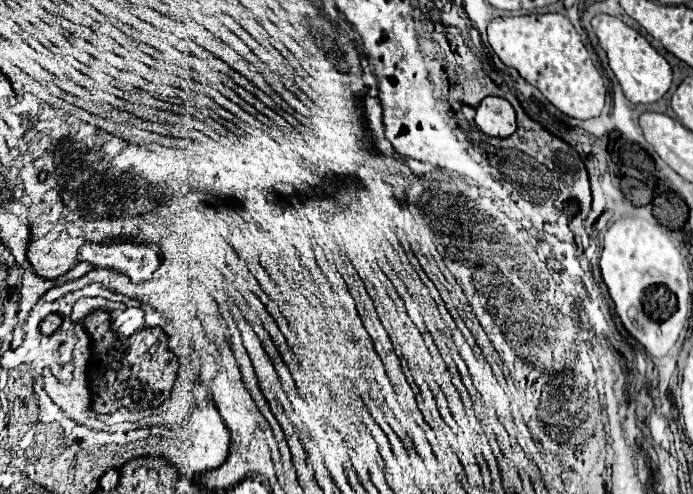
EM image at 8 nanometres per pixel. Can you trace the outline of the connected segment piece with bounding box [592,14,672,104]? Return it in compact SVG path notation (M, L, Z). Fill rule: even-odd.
M598 14L592 20L592 28L598 36L598 42L602 46L602 50L608 56L608 64L612 68L612 72L616 74L624 96L634 102L634 104L648 104L648 102L656 102L660 100L670 84L672 84L672 70L670 64L666 62L664 56L660 56L650 42L638 34L634 28L626 26L620 18L614 18L610 14Z

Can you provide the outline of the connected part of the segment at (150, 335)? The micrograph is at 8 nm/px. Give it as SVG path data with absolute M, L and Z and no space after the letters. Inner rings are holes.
M94 310L88 314L84 328L92 338L88 380L92 388L92 408L96 412L112 414L122 406L128 410L148 410L160 406L170 396L180 364L178 358L168 350L168 336L162 328L142 328L136 332L136 336L120 338L112 332L112 316L106 310ZM154 344L158 344L158 350L150 354Z

